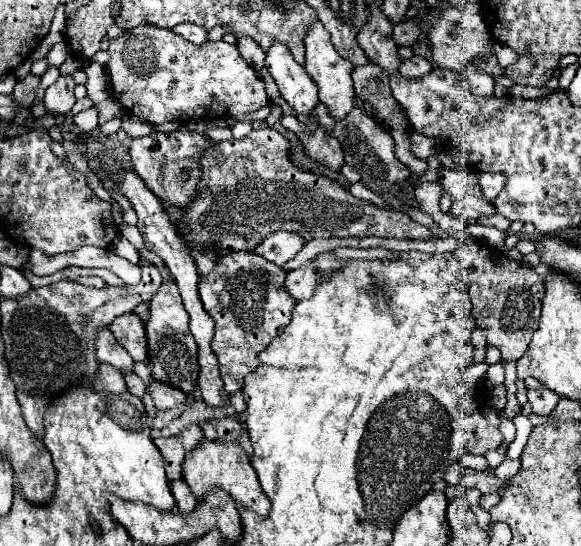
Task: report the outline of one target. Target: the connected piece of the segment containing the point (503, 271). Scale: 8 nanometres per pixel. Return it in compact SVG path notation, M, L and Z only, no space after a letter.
M466 242L456 252L456 258L468 270L470 298L474 304L476 324L486 330L488 344L496 346L502 352L502 360L518 360L538 328L542 298L544 298L544 280L526 264L510 260L506 254L492 250L480 242Z

